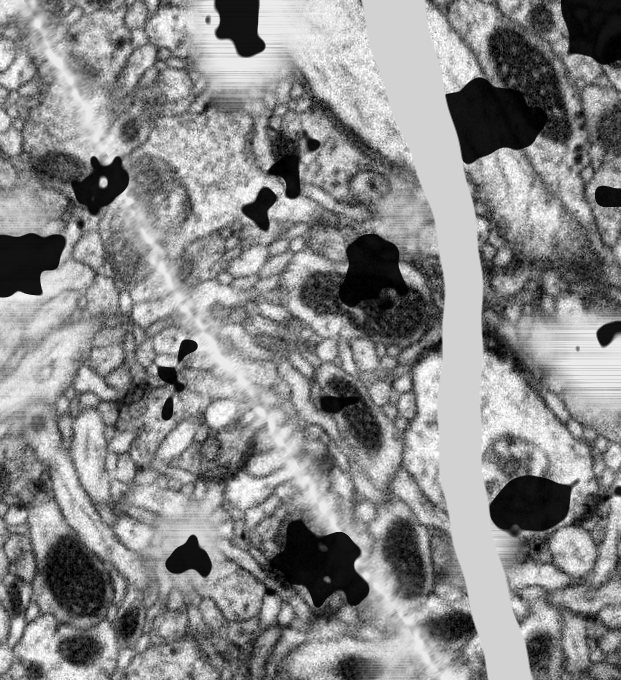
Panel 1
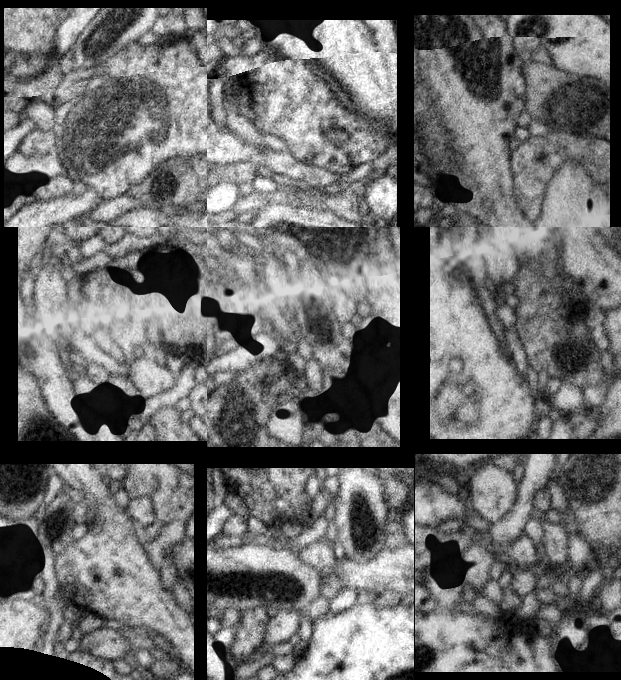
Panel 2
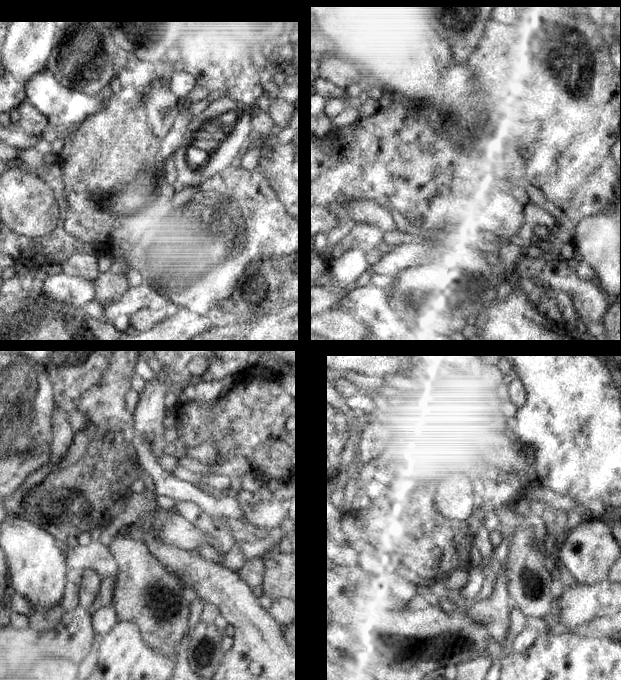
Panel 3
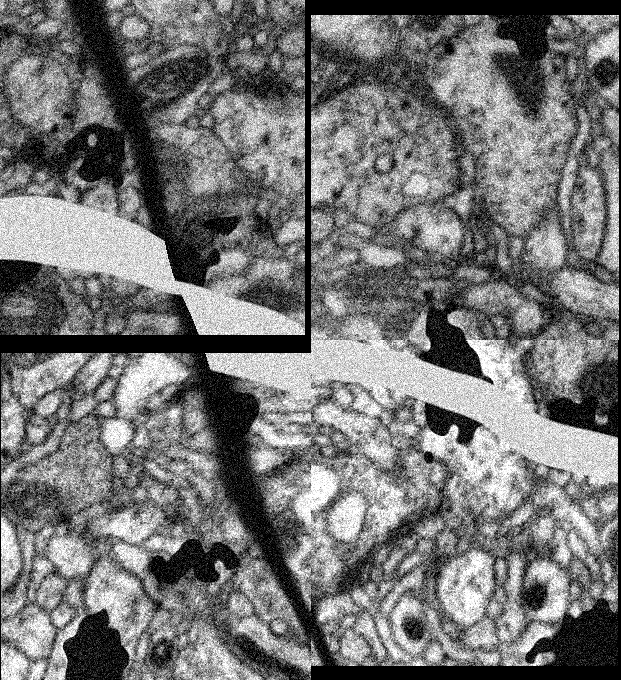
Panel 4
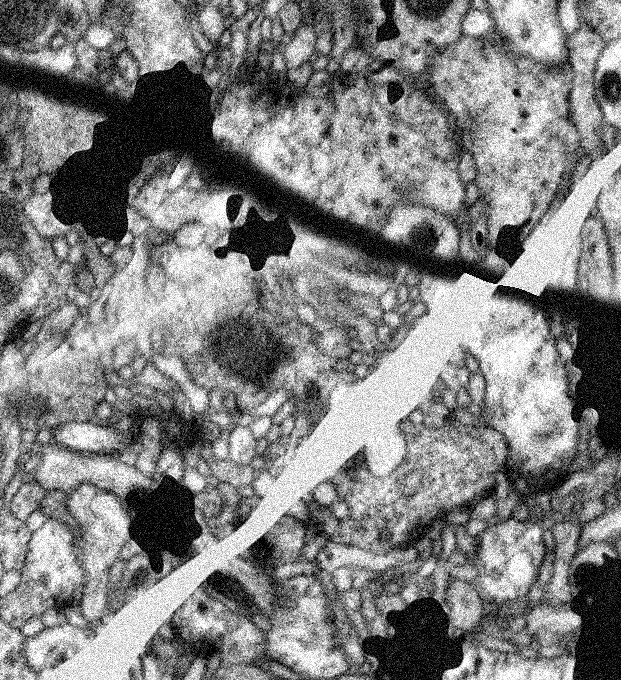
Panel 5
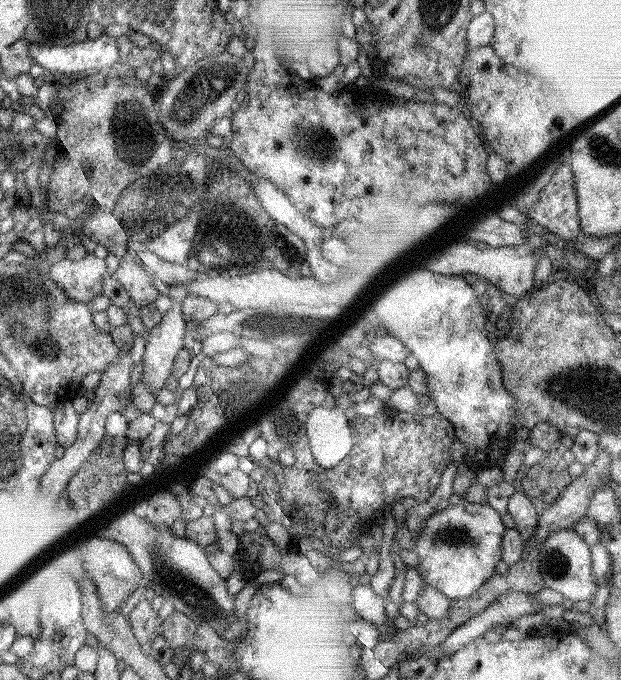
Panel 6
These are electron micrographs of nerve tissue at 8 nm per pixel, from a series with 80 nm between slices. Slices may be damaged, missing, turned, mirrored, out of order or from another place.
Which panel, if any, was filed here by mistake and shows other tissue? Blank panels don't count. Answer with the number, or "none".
none

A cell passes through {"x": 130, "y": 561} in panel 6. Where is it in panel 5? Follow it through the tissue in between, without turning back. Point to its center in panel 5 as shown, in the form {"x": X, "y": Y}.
{"x": 106, "y": 523}

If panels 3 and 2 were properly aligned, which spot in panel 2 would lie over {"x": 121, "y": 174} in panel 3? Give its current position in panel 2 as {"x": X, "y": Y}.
{"x": 26, "y": 40}

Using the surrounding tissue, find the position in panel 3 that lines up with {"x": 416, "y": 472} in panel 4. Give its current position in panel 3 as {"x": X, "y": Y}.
{"x": 519, "y": 448}

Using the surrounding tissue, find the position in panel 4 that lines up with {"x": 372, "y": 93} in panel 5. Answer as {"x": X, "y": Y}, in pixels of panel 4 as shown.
{"x": 383, "y": 94}

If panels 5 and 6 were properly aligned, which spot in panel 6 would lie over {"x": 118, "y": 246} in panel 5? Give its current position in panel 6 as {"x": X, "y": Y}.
{"x": 155, "y": 313}

